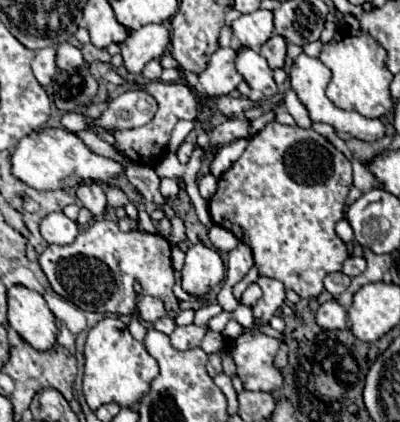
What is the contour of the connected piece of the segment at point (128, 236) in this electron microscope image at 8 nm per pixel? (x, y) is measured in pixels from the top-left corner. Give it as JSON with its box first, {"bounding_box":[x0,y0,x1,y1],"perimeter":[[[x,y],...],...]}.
{"bounding_box":[40,220,178,318],"perimeter":[[[94,220],[78,238],[68,246],[48,246],[40,254],[40,266],[46,274],[52,290],[62,298],[74,302],[88,312],[132,314],[136,306],[134,282],[142,284],[142,294],[162,298],[168,308],[168,316],[176,318],[178,300],[172,294],[174,268],[170,262],[170,244],[158,234],[146,234],[140,230],[120,232],[112,220]]]}

